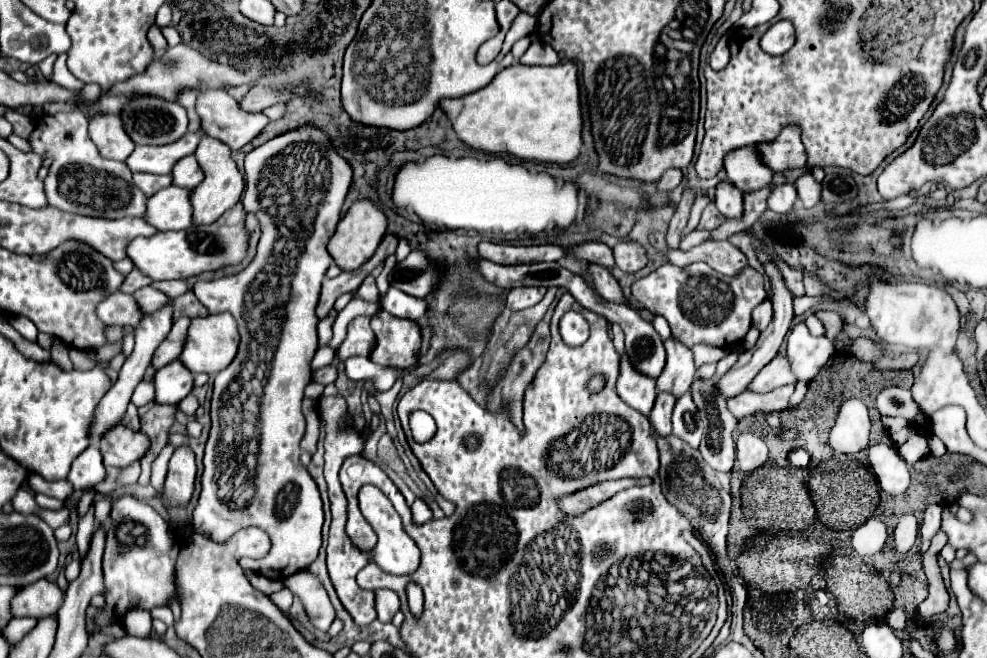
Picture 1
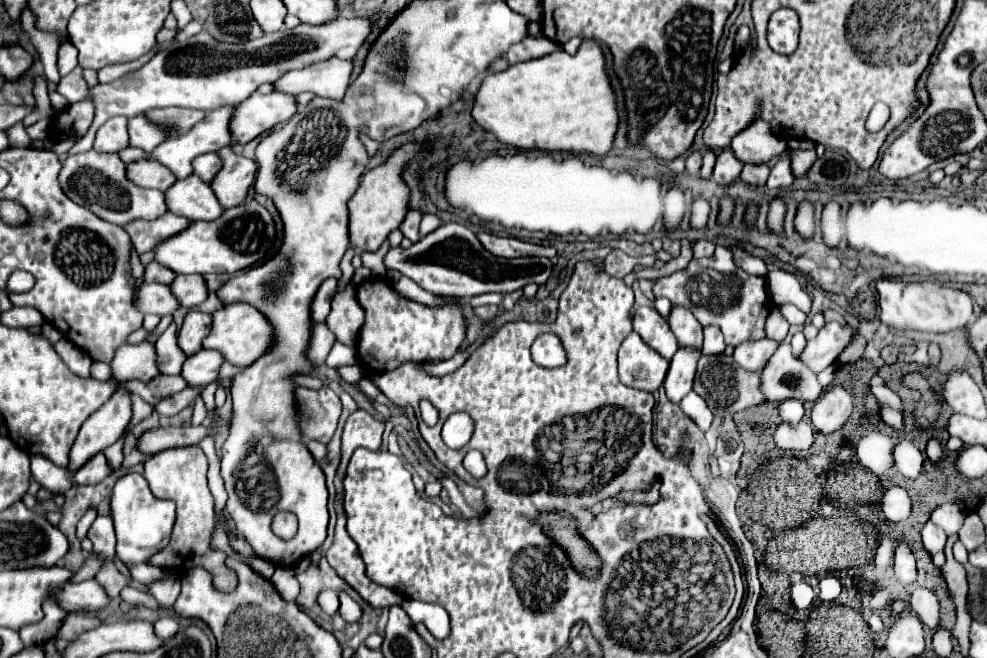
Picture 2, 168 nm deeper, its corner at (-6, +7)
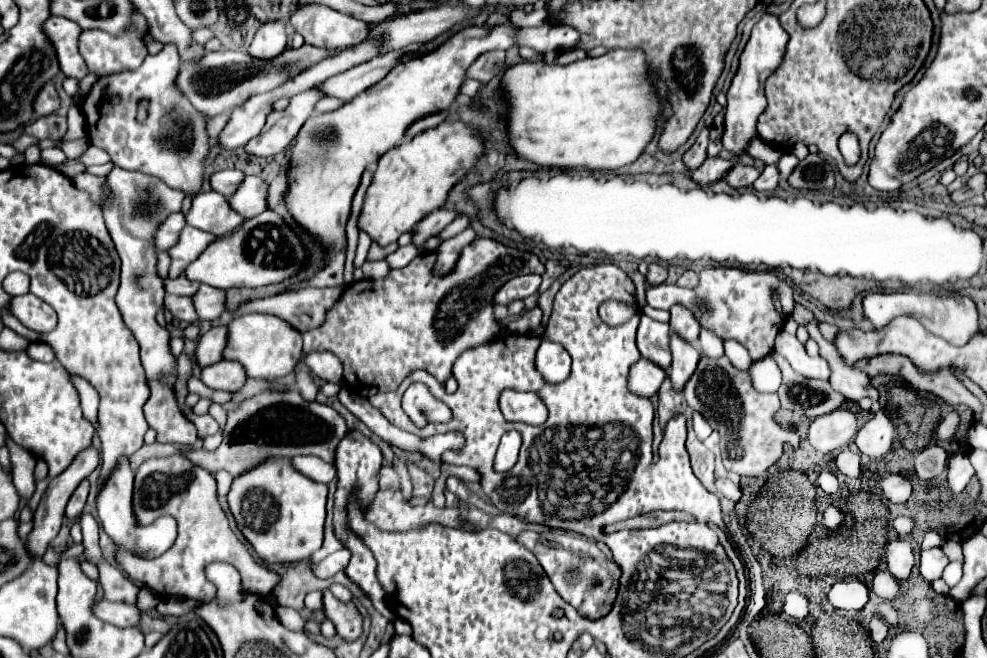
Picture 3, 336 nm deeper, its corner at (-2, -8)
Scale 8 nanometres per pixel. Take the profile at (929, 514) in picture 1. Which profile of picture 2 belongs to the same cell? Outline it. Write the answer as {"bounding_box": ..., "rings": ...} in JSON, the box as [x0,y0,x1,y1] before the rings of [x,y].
{"bounding_box":[921,521,947,555],"rings":[[[931,521],[925,523],[921,535],[923,535],[923,545],[925,545],[925,549],[927,549],[931,555],[933,555],[935,551],[941,551],[943,545],[945,545],[945,541],[947,541],[945,531],[939,529],[937,525],[933,525]]]}

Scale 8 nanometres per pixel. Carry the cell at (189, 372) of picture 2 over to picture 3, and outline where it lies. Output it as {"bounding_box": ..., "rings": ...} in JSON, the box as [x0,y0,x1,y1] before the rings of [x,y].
{"bounding_box":[201,360,247,392],"rings":[[[221,360],[213,366],[207,366],[201,374],[201,380],[213,390],[237,392],[247,382],[247,374],[243,372],[243,366],[239,362]]]}

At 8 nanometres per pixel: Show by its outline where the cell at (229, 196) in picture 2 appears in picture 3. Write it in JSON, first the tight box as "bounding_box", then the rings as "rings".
{"bounding_box":[229,176,269,218],"rings":[[[247,176],[237,192],[229,198],[231,206],[245,218],[253,218],[267,210],[269,184],[259,176]]]}

